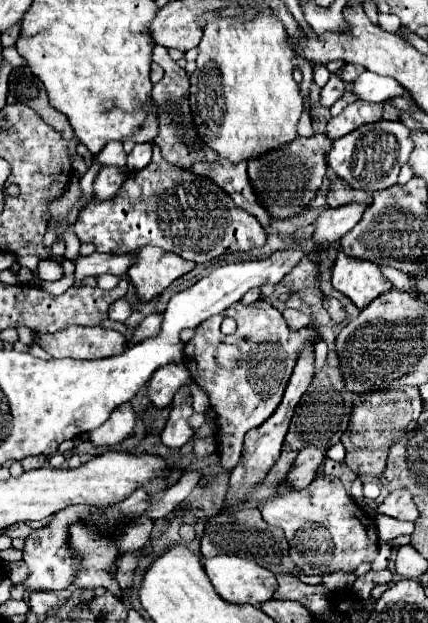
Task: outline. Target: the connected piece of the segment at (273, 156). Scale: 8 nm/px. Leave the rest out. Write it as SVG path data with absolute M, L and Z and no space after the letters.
M313 133L311 137L295 137L291 143L275 147L255 159L249 159L249 181L257 195L257 201L267 209L271 219L289 219L307 209L321 189L327 153L331 151L333 139L325 133Z

